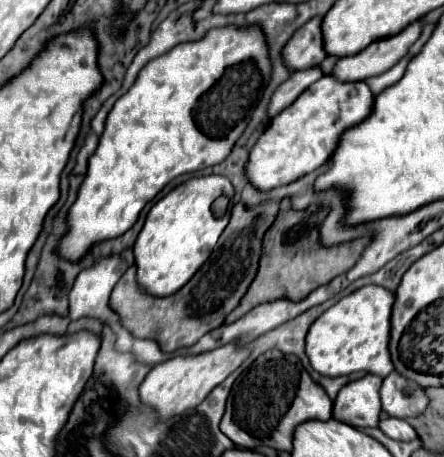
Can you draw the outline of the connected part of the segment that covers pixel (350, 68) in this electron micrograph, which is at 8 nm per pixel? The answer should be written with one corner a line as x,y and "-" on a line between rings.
415,21
407,29
403,29
403,33
375,41
353,57
339,59
331,71
331,77
335,77
337,81
355,83
381,75
407,53
407,49
417,41
419,35
421,35
421,25
419,21

